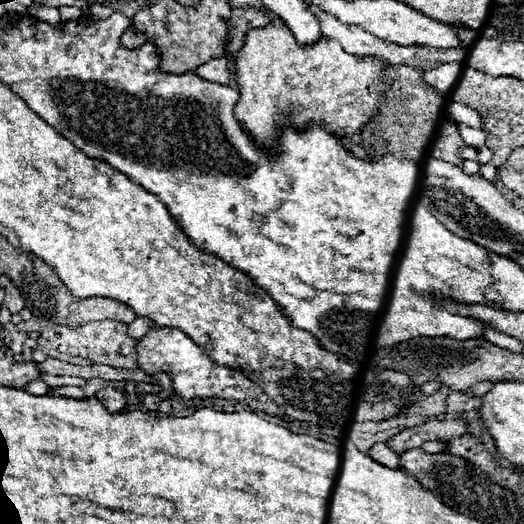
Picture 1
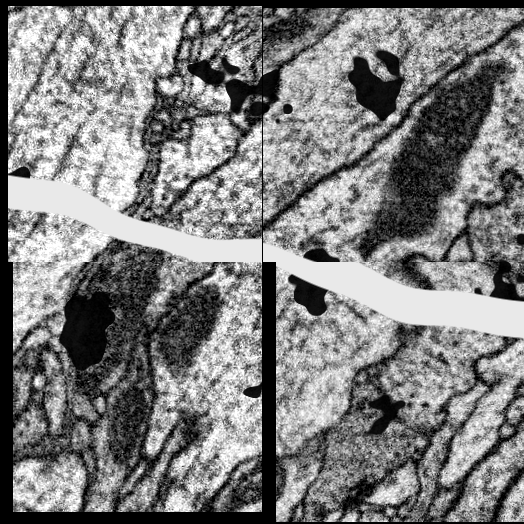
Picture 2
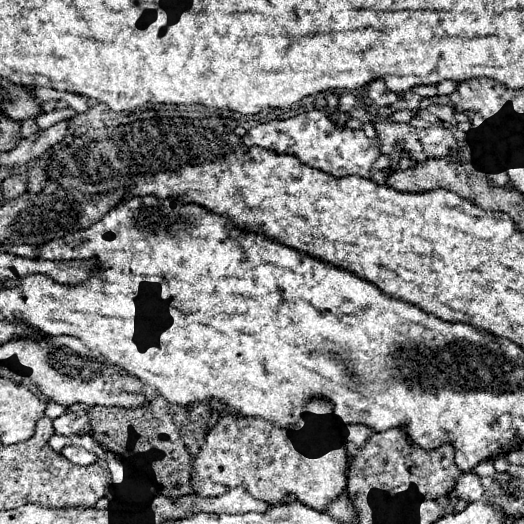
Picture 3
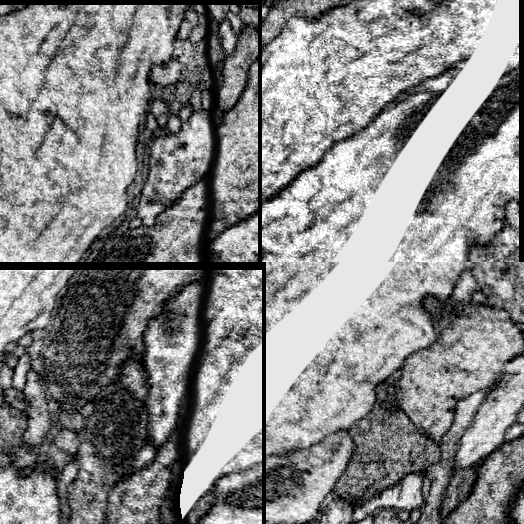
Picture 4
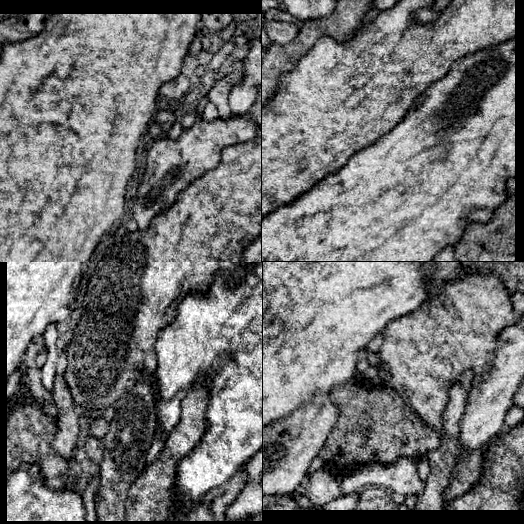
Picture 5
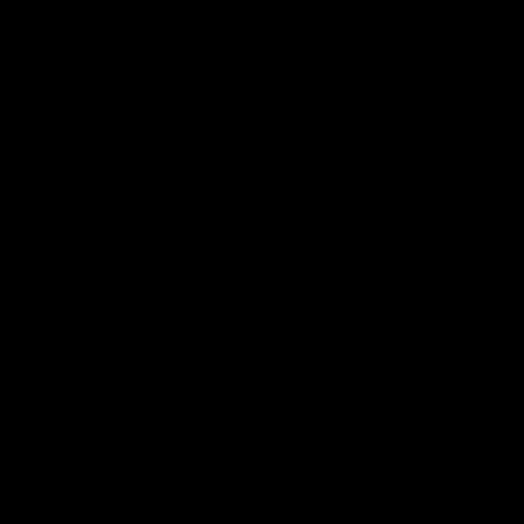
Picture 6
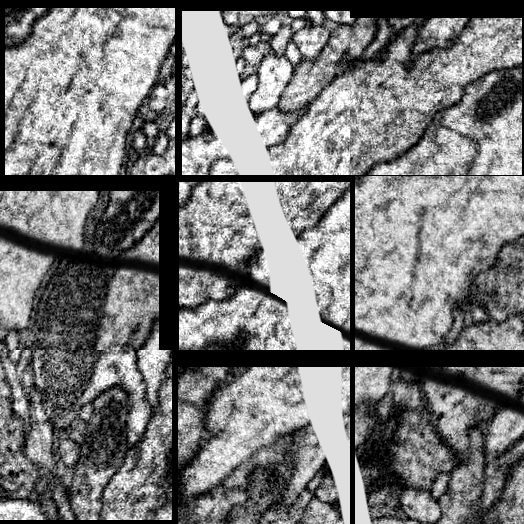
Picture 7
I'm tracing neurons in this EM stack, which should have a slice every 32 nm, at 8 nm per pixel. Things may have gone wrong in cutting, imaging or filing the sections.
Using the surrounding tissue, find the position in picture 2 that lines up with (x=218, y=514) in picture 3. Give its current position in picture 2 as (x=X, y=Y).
(x=462, y=427)

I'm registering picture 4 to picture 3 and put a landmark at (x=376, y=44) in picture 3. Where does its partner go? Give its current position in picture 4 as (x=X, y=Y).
(x=116, y=51)

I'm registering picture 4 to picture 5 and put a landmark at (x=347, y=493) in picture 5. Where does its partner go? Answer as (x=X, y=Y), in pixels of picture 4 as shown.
(x=362, y=519)

